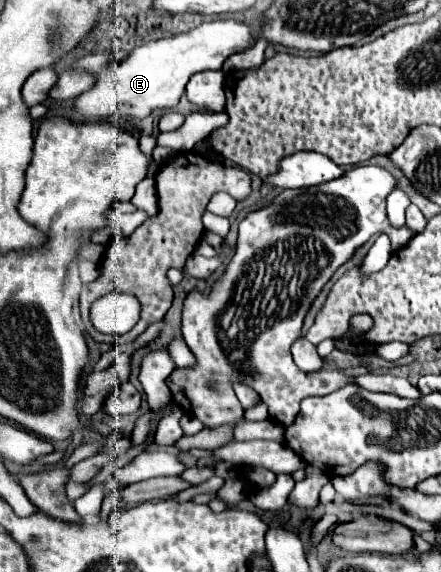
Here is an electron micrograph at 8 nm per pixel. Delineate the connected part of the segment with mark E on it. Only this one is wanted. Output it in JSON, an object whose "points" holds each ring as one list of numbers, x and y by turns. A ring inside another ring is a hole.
{"points":[[214,19,214,21,206,21,186,33,178,33,172,37,164,37,158,41,148,41,142,47,136,47,130,57,126,61,120,63,112,63,108,71,100,73,96,79,96,85,92,89,88,89,86,93,82,93,74,105,78,107,80,119,82,121,102,121,108,119,112,115,124,115,124,117,138,117,144,119,148,117,152,111,156,109,166,109,166,107,174,107,178,105,186,83,190,81,190,77,194,73,200,71,210,71,210,69,222,69,224,61,234,55,234,53,242,53,248,47,254,45,254,37,252,37,252,29,244,23,244,21,236,21,236,19]]}

